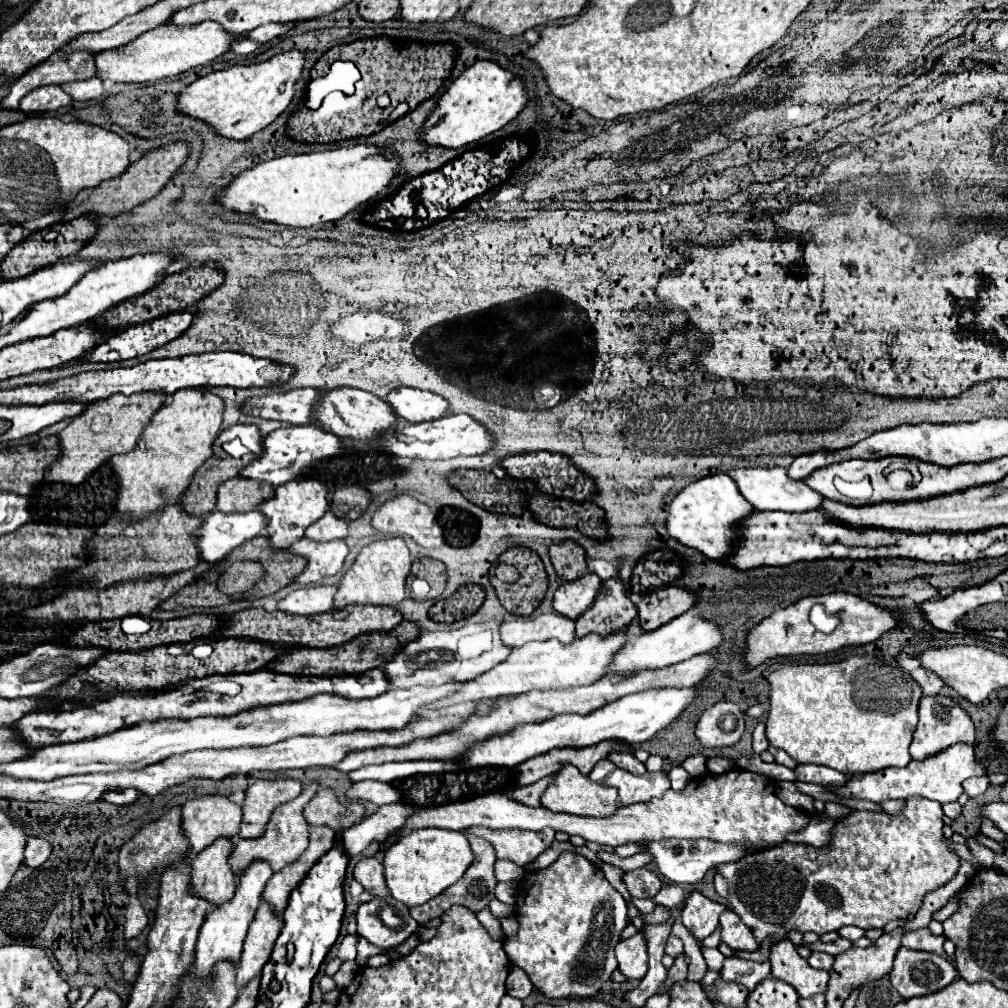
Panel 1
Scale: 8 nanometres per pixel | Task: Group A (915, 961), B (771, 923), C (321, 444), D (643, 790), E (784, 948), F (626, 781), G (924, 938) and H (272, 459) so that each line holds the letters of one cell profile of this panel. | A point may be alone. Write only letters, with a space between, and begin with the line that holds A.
A
B
C H
D F
E
G

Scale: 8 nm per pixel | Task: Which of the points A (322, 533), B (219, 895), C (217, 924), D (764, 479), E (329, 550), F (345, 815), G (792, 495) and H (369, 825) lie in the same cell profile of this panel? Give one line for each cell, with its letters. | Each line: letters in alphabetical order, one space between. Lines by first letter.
A
B
C
D G
E
F
H

